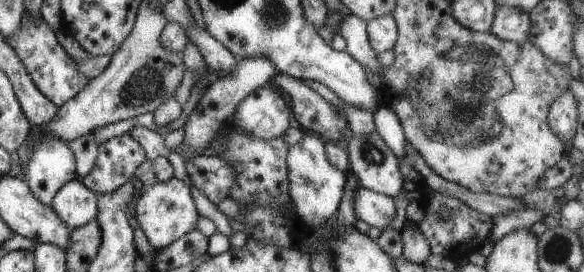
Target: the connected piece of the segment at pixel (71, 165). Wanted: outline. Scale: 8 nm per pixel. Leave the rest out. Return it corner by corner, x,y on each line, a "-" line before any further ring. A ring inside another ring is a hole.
30,125
25,137
27,145
27,162
23,168
22,179
34,197
44,205
50,205
51,199
58,188
66,181
75,179
75,162
67,144
56,136
45,133
38,125

